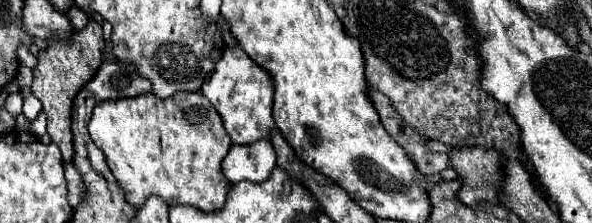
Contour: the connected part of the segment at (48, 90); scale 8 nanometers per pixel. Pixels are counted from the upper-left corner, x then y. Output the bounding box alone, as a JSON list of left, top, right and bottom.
[33,21,103,163]

